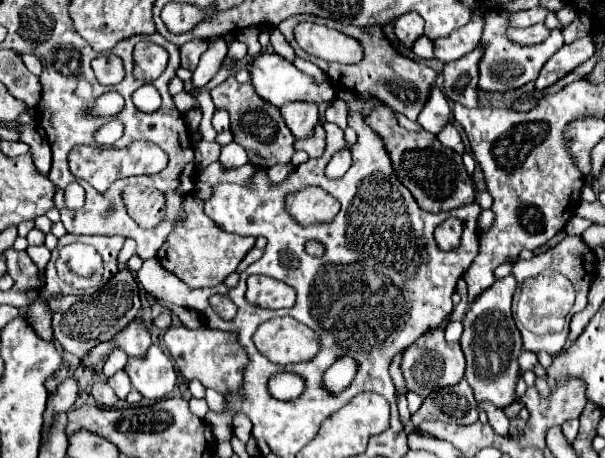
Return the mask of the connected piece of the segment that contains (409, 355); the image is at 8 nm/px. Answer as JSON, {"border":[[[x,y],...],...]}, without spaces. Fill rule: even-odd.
{"border":[[[439,326],[439,328],[429,330],[425,336],[421,336],[415,344],[411,344],[403,352],[401,372],[405,376],[407,390],[411,390],[411,392],[415,392],[419,396],[429,396],[433,390],[453,386],[463,378],[463,374],[465,374],[465,358],[463,358],[461,346],[457,342],[449,344],[443,338],[443,326]]]}

